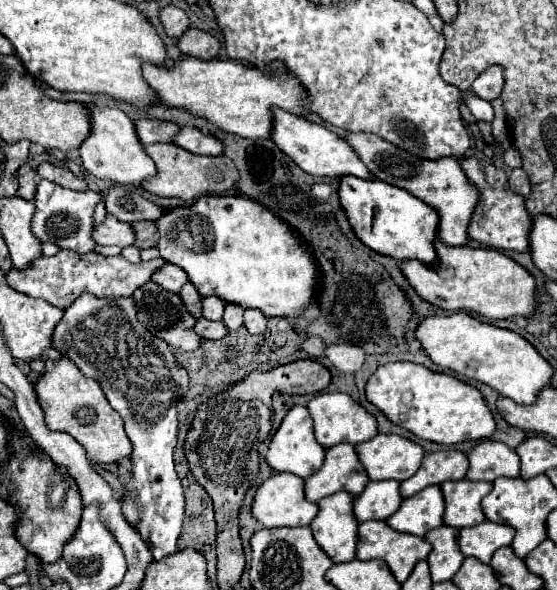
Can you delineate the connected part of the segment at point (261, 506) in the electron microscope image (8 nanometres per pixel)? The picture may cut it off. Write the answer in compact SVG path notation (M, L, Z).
M275 473L269 479L265 479L253 497L251 503L251 515L255 521L259 521L263 527L301 527L309 525L311 519L317 515L317 505L309 503L303 493L303 479L293 473Z

